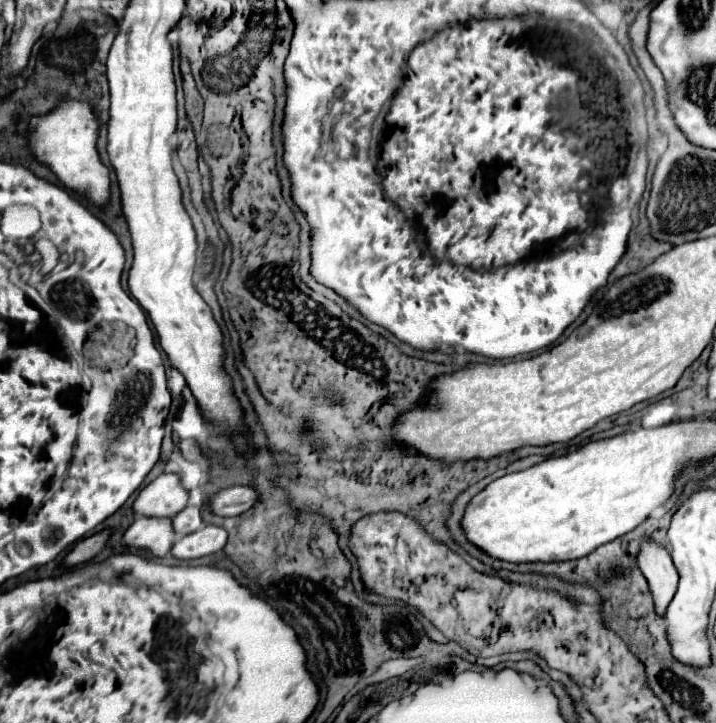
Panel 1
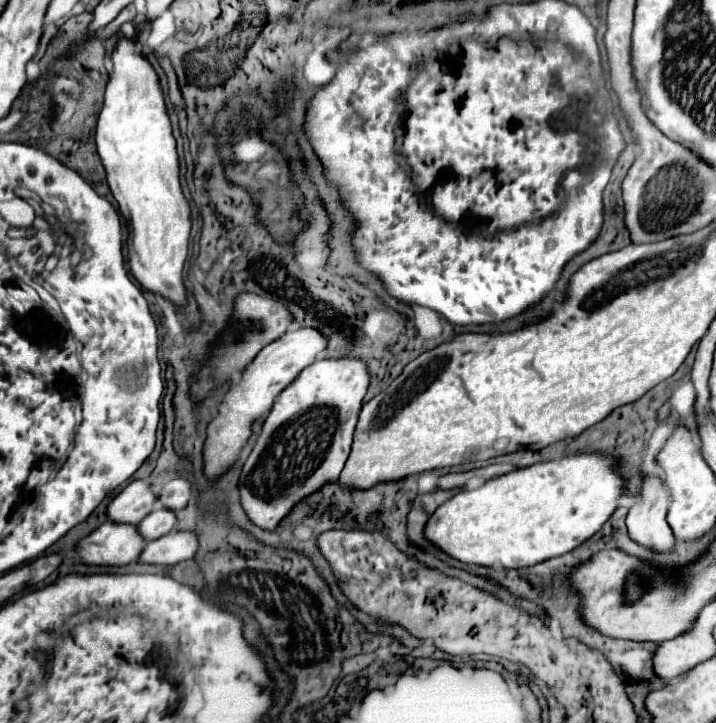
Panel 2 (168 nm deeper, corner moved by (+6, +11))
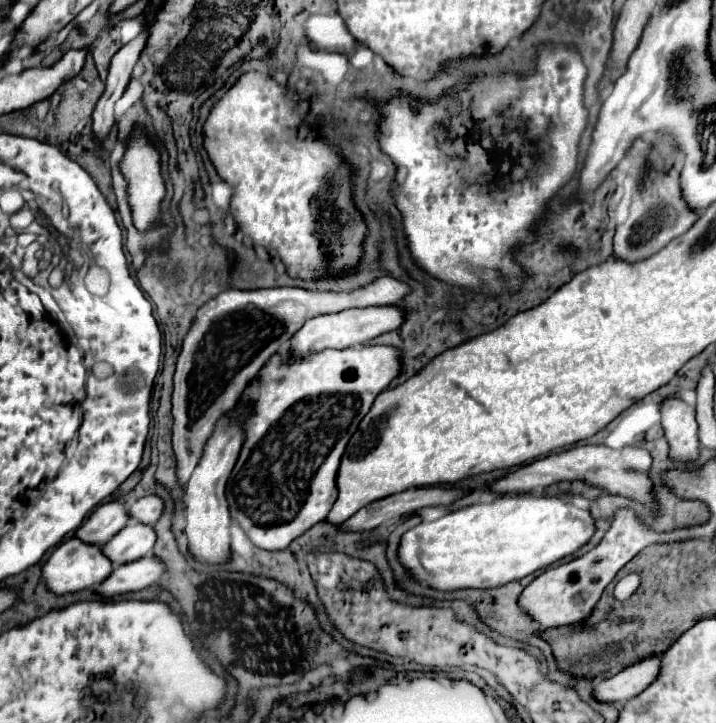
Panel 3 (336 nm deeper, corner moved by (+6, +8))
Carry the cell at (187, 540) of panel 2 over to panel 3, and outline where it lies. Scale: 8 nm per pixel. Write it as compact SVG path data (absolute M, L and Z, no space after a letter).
M147 554L139 560L117 566L113 570L113 576L109 576L109 580L97 586L97 592L103 598L115 598L127 592L147 588L159 582L165 574L167 574L167 564L155 554Z

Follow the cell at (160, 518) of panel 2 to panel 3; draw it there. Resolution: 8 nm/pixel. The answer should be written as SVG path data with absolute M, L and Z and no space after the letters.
M129 522L113 540L105 544L105 552L113 556L113 564L127 564L129 560L137 560L153 550L157 542L157 532L149 524Z

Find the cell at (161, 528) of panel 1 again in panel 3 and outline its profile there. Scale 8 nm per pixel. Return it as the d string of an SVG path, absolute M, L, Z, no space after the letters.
M71 538L63 542L47 560L43 566L43 578L47 582L47 588L55 594L65 592L77 592L83 588L91 588L93 584L101 584L105 578L109 578L113 570L113 562L103 554L103 546L99 544L87 544L79 538Z

